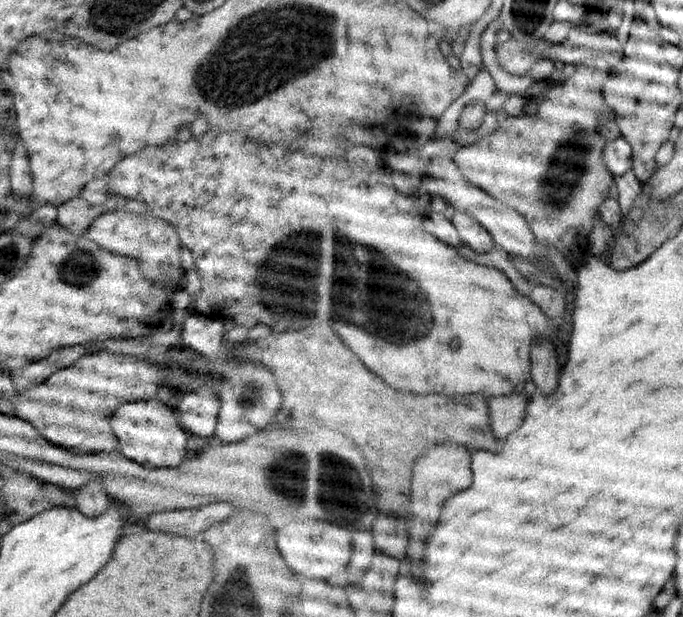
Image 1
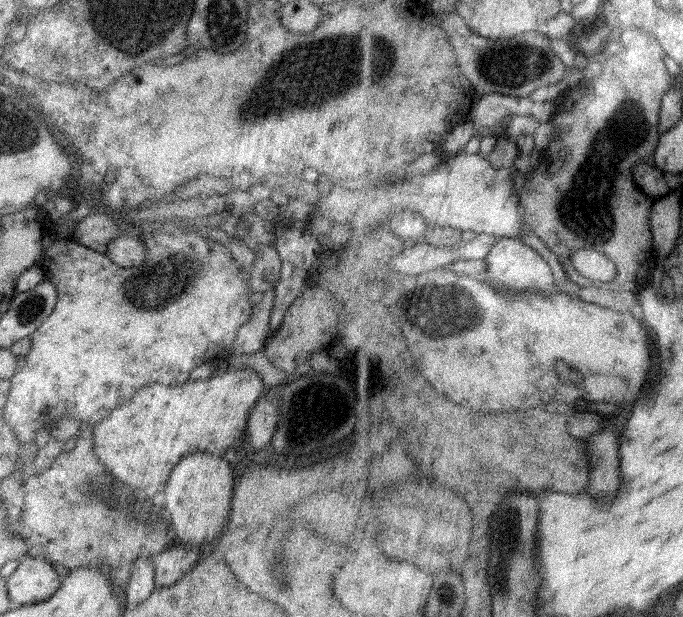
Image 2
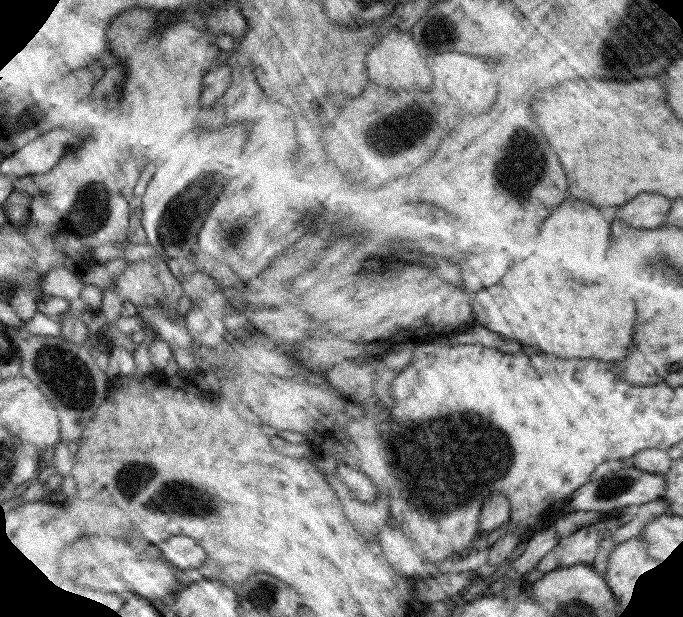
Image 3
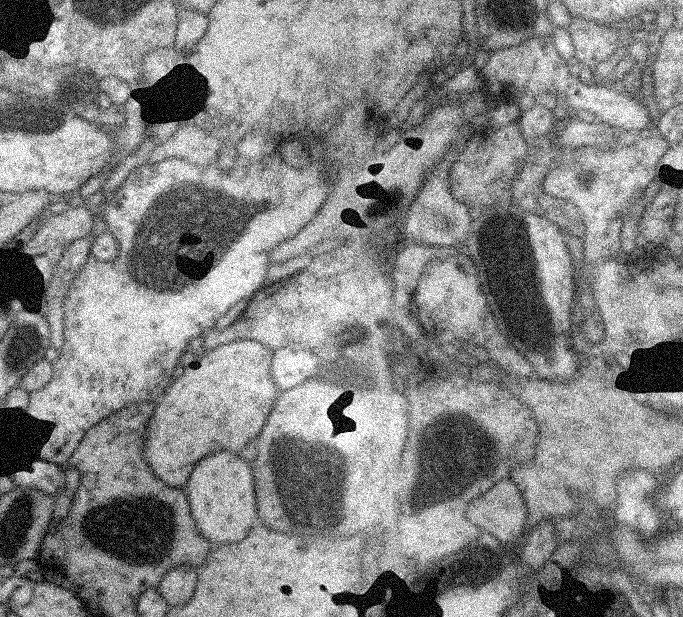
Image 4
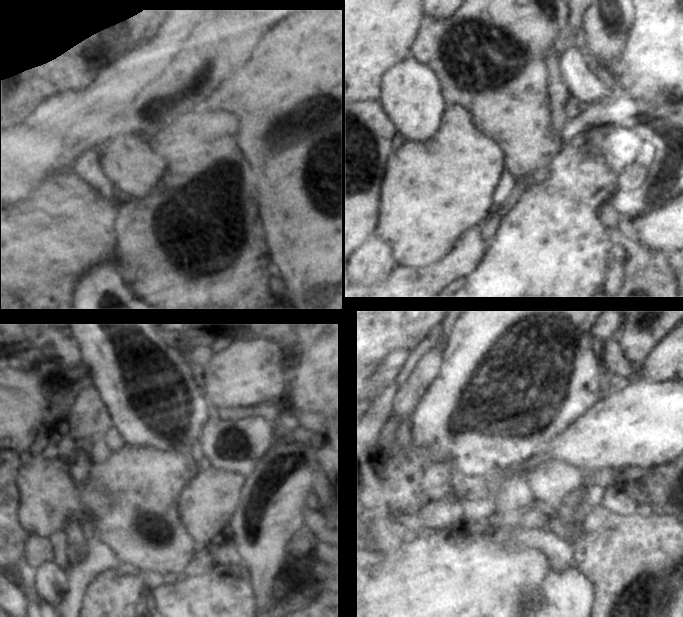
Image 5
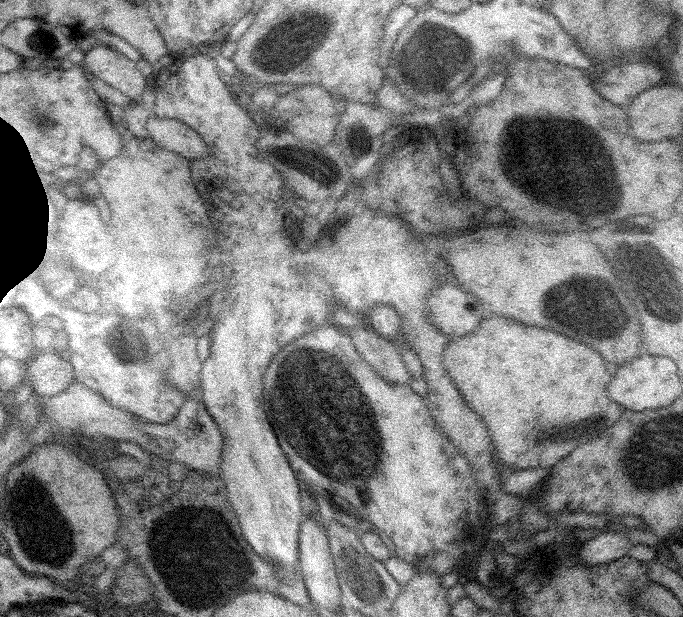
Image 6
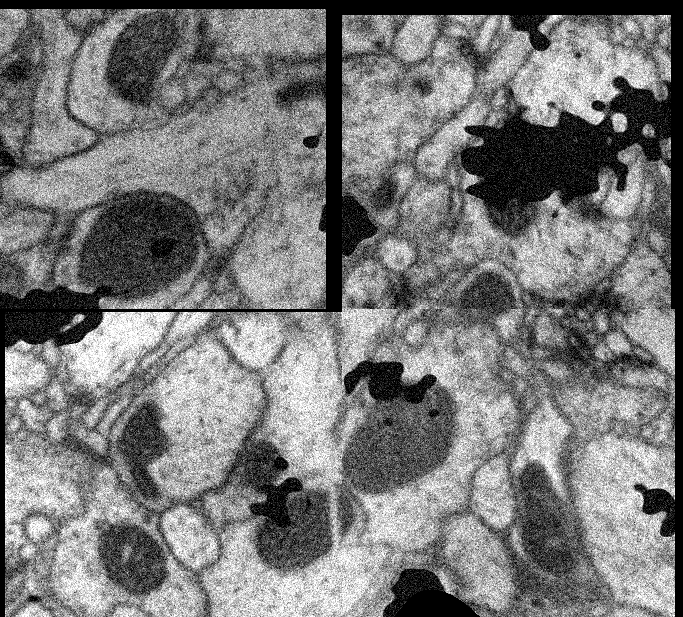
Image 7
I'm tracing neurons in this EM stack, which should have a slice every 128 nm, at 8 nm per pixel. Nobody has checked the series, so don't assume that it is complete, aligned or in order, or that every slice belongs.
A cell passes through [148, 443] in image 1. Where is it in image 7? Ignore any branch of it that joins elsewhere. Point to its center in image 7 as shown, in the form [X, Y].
[192, 539]

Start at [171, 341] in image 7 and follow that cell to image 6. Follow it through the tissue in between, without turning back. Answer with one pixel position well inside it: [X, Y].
[383, 353]

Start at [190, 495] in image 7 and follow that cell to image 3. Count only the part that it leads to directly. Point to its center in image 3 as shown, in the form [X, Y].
[534, 300]

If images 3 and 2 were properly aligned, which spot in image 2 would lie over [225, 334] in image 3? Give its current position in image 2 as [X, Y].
[400, 241]

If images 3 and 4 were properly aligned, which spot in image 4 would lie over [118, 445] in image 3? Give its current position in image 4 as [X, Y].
[412, 0]

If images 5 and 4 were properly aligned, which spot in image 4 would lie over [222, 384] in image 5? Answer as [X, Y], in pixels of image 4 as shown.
[461, 297]

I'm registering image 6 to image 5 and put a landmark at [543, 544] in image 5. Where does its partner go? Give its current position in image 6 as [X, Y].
[163, 381]

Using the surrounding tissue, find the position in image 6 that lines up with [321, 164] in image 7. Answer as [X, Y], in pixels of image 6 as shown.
[292, 218]

